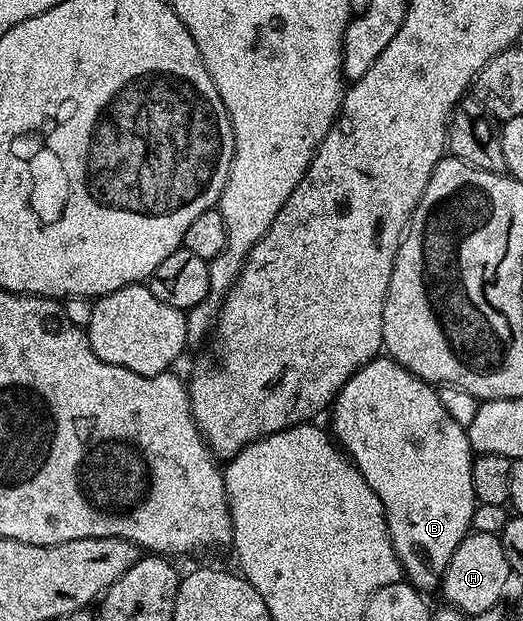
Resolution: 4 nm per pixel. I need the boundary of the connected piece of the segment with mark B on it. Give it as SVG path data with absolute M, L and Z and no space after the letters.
M381 355L375 361L368 362L364 368L359 369L340 388L339 393L336 394L335 401L330 406L331 413L333 429L331 429L331 432L334 434L335 440L346 450L351 464L355 465L356 470L363 475L366 483L370 483L370 487L378 495L378 499L382 499L382 507L384 508L386 523L390 531L390 543L394 547L396 558L400 560L400 567L406 581L421 591L427 591L427 589L432 589L432 591L439 590L440 580L444 577L446 567L450 563L454 551L458 551L458 543L462 543L462 539L467 537L472 529L472 516L478 504L474 495L474 483L472 482L474 450L470 442L468 442L468 430L463 429L458 423L454 423L454 419L450 419L450 415L446 415L446 407L442 407L442 399L433 386L422 379L418 379L410 371L406 371L399 363L387 355Z

